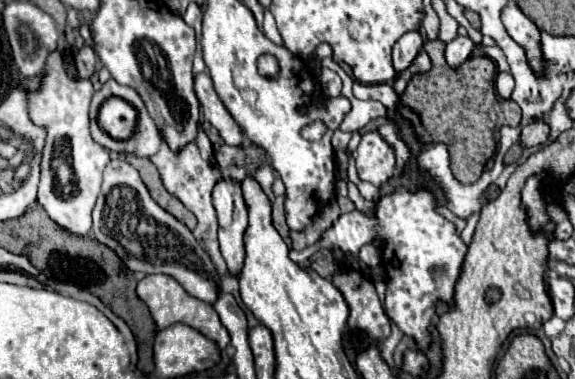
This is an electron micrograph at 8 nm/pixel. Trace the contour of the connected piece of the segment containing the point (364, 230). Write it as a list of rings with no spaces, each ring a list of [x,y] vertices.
[[[428,190],[390,194],[376,202],[376,218],[366,218],[362,212],[354,210],[338,218],[318,242],[304,248],[302,252],[290,250],[290,258],[296,264],[308,264],[310,256],[322,248],[340,248],[348,254],[358,254],[364,244],[370,244],[372,238],[382,236],[382,258],[388,270],[388,290],[384,300],[386,316],[410,338],[416,340],[420,348],[426,348],[430,342],[428,326],[436,316],[436,302],[452,302],[454,284],[460,276],[460,268],[466,256],[466,244],[456,234],[454,224],[444,220],[436,212],[434,196]]]

